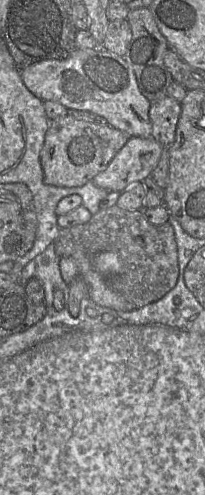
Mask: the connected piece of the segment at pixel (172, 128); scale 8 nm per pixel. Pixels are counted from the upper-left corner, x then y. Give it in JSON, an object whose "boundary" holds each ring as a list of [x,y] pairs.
{"boundary":[[[171,96],[151,101],[149,109],[152,123],[151,137],[165,147],[171,145],[175,141],[180,114],[180,102]]]}

